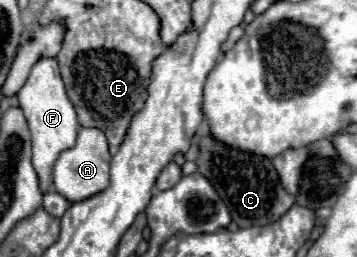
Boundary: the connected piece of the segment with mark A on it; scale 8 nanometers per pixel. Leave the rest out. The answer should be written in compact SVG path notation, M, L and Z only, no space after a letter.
M80 128L74 148L64 150L54 164L54 188L58 194L64 194L68 200L84 200L92 194L98 194L108 186L110 176L110 148L106 134L100 128Z

